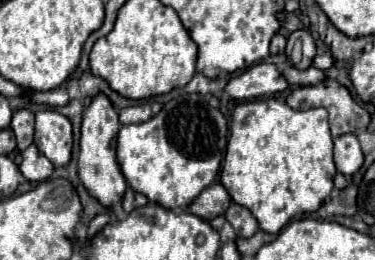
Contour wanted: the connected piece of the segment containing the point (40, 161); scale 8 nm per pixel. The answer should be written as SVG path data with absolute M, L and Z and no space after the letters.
M30 144L24 152L22 152L22 164L20 164L20 172L26 180L30 182L44 182L50 178L54 166L52 162L40 154L40 150L36 148L36 144Z

